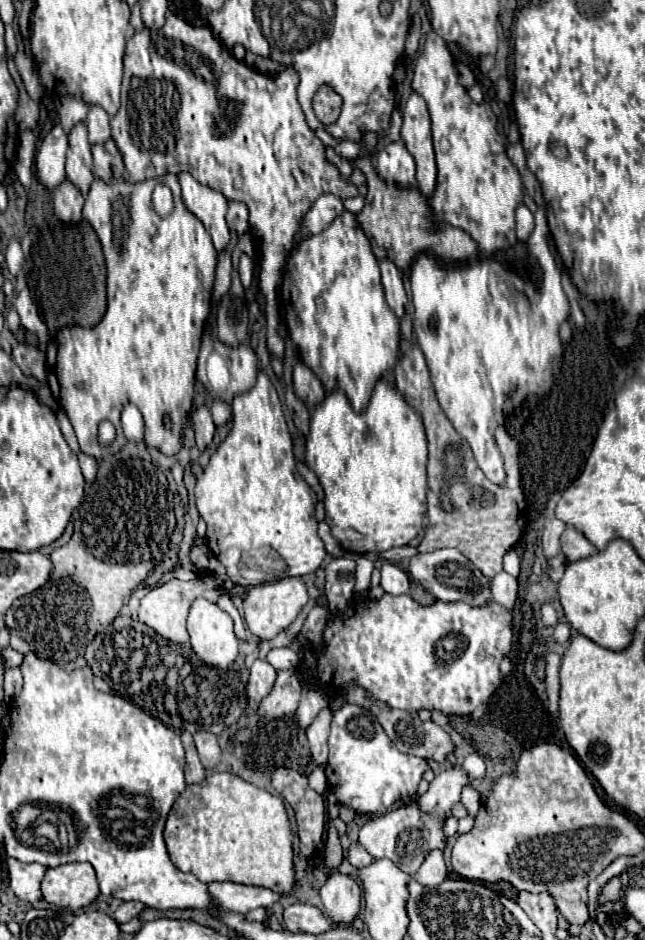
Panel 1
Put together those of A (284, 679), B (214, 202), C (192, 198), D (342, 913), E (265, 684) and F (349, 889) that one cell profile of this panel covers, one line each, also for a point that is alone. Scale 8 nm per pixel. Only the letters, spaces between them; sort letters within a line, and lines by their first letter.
A
B C
D F
E

